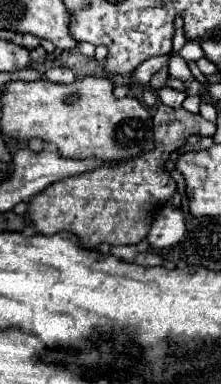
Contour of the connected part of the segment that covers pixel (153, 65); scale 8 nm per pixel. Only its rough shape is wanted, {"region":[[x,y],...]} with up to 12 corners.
{"region":[[167,55],[147,59],[135,69],[133,81],[147,85],[169,61]]}

